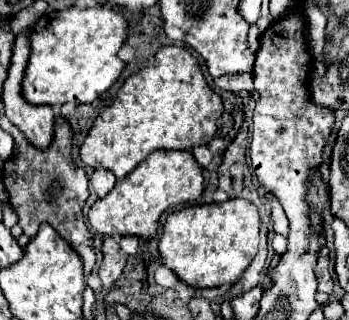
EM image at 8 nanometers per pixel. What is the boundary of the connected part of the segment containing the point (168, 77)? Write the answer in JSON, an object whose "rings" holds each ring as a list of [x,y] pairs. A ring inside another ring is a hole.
{"rings":[[[163,46],[155,54],[155,62],[141,72],[129,76],[115,102],[97,116],[89,136],[81,146],[81,160],[91,168],[105,168],[115,172],[117,178],[127,176],[139,162],[143,162],[153,150],[193,150],[195,146],[209,144],[217,132],[217,120],[223,114],[221,96],[209,88],[201,72],[199,60],[181,46]]]}

